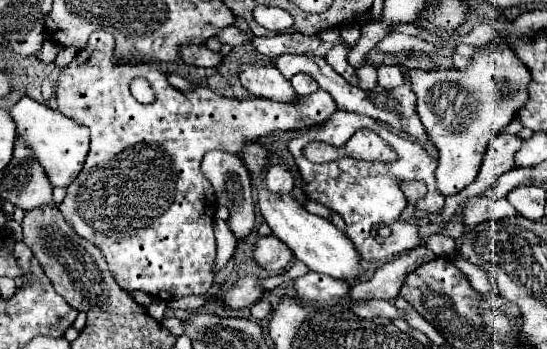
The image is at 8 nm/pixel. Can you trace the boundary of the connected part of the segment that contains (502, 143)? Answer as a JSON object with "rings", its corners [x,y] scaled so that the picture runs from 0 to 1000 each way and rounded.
{"rings":[[[909,384],[887,430],[876,504],[843,550],[846,567],[883,556],[912,504],[931,493],[938,481],[941,436],[952,424],[952,395],[934,384]]]}

